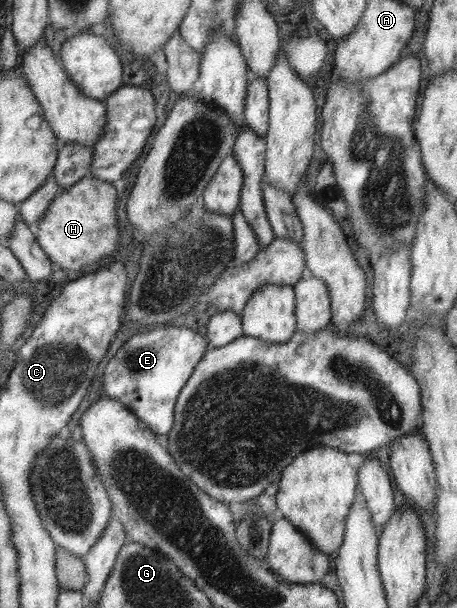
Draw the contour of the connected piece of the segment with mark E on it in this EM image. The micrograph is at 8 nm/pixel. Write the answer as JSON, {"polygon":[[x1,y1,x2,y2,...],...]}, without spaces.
{"polygon":[[177,324,140,332,124,341,108,362,103,375,103,396,122,402,153,432,166,440,174,423,177,397,197,363,207,352,210,340,202,327,181,328]]}

